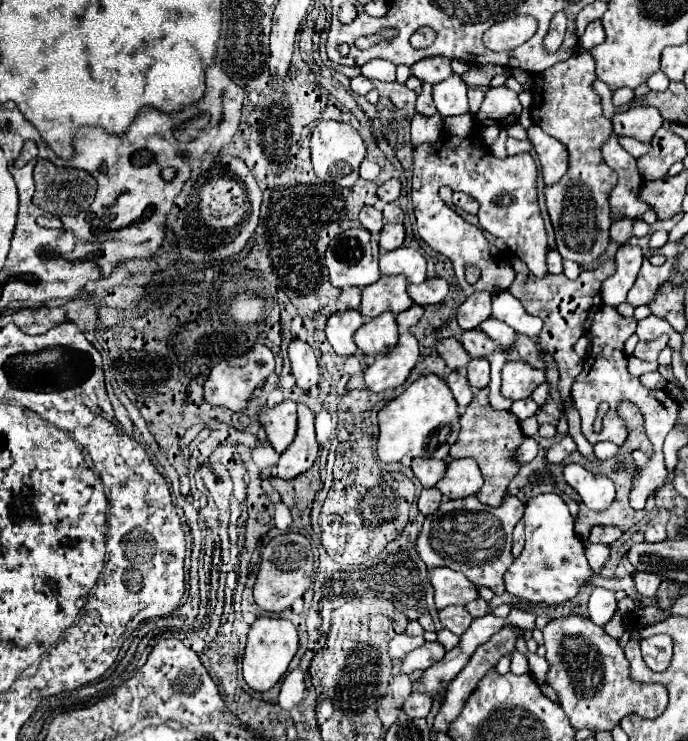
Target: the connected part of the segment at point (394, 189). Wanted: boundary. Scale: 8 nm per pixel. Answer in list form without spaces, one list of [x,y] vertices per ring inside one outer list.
[[[388,179],[378,187],[378,197],[384,203],[394,203],[400,197],[400,179]]]

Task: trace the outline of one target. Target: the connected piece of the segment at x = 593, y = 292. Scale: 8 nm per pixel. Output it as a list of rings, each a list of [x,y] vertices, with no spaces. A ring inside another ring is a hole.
[[[512,257],[510,259],[514,271],[516,271],[516,279],[514,283],[508,287],[510,295],[516,295],[516,299],[520,299],[524,303],[524,309],[530,315],[536,315],[540,319],[544,319],[544,331],[540,331],[540,341],[538,339],[528,339],[526,335],[516,333],[516,341],[512,347],[504,347],[504,351],[510,355],[518,353],[518,359],[524,363],[530,363],[536,369],[544,369],[544,363],[540,363],[540,349],[548,351],[548,355],[552,355],[552,359],[556,359],[556,367],[560,373],[560,395],[562,395],[562,403],[568,401],[570,397],[570,387],[574,383],[574,379],[578,377],[578,373],[582,371],[582,359],[576,355],[574,351],[574,343],[588,333],[590,325],[592,325],[592,317],[600,307],[602,307],[602,293],[600,287],[604,283],[604,279],[612,277],[616,271],[616,263],[614,259],[606,259],[602,261],[598,267],[594,269],[582,269],[578,279],[568,279],[564,273],[560,275],[546,275],[546,277],[536,277],[528,271],[528,267]]]

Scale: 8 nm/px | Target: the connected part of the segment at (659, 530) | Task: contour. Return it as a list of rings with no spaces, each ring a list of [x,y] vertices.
[[[652,525],[646,529],[646,541],[648,543],[660,543],[666,539],[666,527],[664,525]]]

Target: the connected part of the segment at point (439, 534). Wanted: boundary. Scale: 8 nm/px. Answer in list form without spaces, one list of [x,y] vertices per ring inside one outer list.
[[[506,495],[500,507],[488,507],[476,497],[444,501],[434,515],[426,517],[416,549],[428,567],[450,567],[454,571],[462,571],[476,587],[484,585],[500,595],[504,593],[502,577],[514,561],[510,553],[512,531],[522,519],[522,513],[524,503],[514,495]]]

